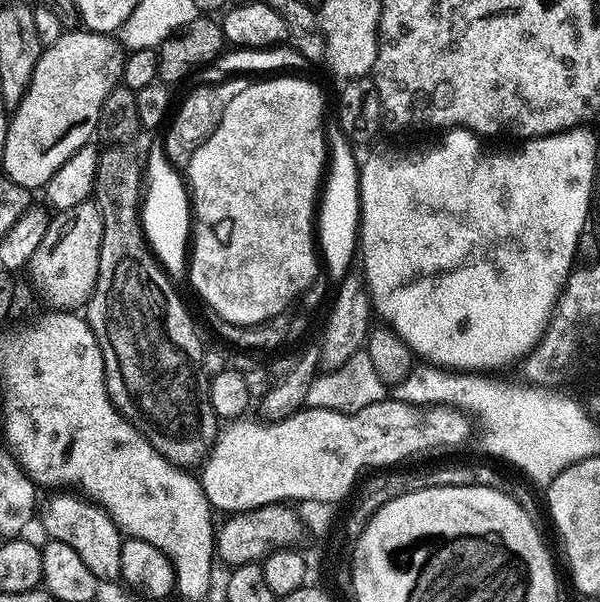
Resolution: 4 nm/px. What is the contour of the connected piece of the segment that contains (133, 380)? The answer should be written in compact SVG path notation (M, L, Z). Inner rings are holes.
M104 148L100 152L99 170L95 176L95 193L97 194L98 200L107 208L105 213L105 235L101 243L101 263L99 264L99 279L102 288L107 288L107 337L105 333L105 341L109 346L110 356L112 353L115 356L116 363L119 364L119 377L123 380L124 387L131 392L131 397L139 404L140 411L155 424L156 431L163 436L163 441L160 440L158 442L159 452L167 456L175 465L180 467L195 467L206 458L211 448L214 447L215 439L221 432L221 419L213 411L213 403L209 399L211 382L209 380L208 367L205 364L205 346L203 347L203 341L199 338L198 331L195 330L195 321L191 318L191 313L187 310L186 303L179 298L179 293L175 290L175 287L177 287L176 282L168 276L166 270L160 265L158 258L155 257L155 253L147 242L146 235L143 233L143 225L140 221L140 208L144 198L144 188L145 169L141 164L140 158L138 161L127 149Z

